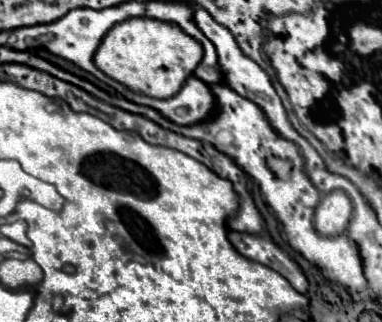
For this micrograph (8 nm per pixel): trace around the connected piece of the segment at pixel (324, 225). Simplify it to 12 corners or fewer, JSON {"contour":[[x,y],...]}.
{"contour":[[345,191],[325,193],[315,211],[321,235],[339,235],[351,219]]}

